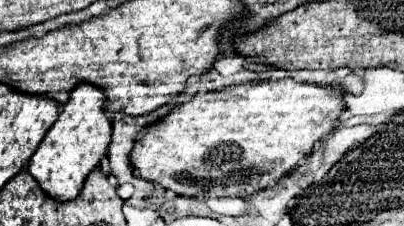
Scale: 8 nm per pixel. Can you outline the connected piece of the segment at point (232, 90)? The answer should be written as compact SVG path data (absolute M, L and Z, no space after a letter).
M292 79L230 85L222 91L192 97L188 103L174 107L166 117L142 131L130 153L130 163L142 179L160 183L164 189L182 197L248 197L270 187L300 165L306 155L312 153L314 143L334 129L342 111L344 101L334 87L294 83Z

